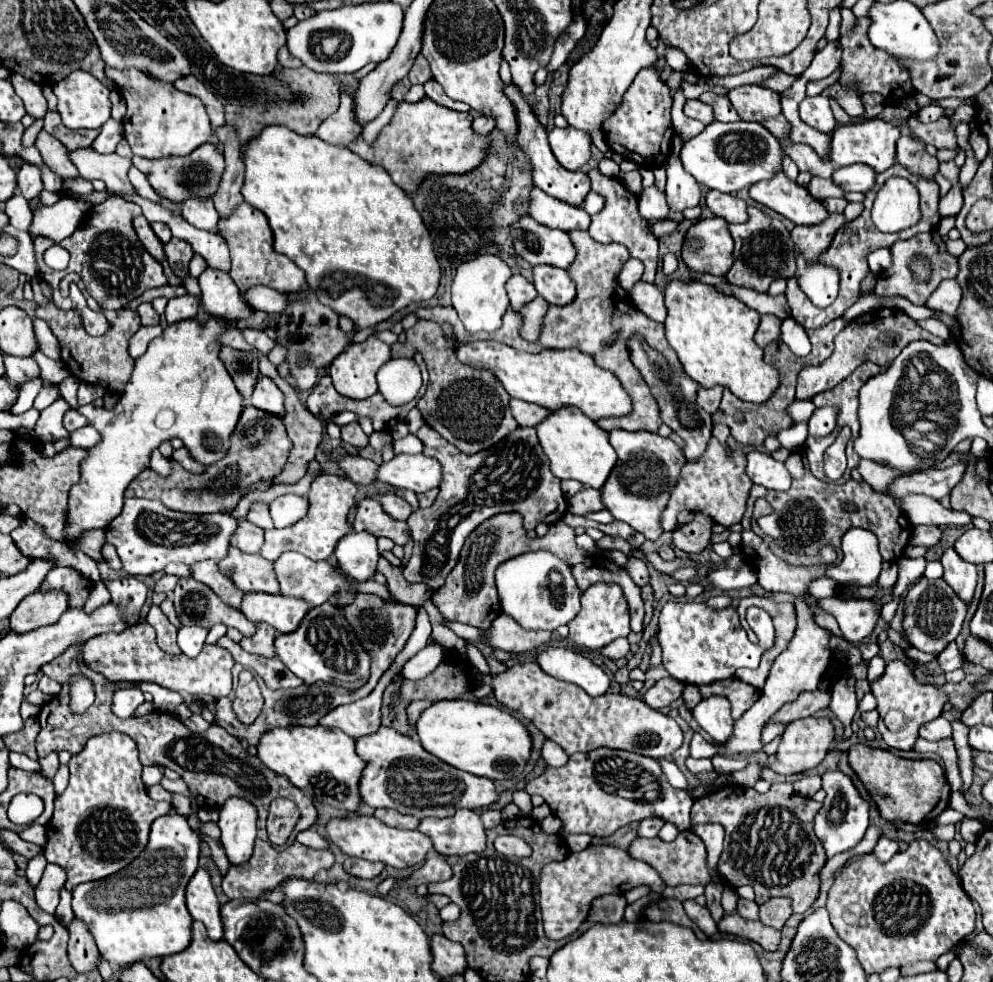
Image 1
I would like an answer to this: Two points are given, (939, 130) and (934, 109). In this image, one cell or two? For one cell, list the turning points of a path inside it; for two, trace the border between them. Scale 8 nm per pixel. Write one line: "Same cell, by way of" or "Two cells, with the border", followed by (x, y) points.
Two cells, with the border (917, 113), (918, 119), (920, 119), (922, 123), (931, 123), (937, 121), (938, 119), (940, 119), (940, 117), (943, 117), (945, 115)

